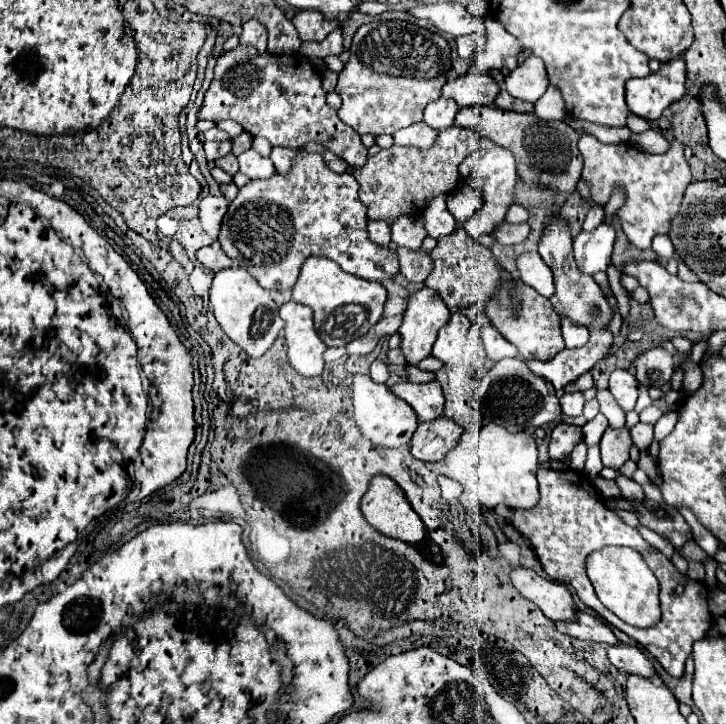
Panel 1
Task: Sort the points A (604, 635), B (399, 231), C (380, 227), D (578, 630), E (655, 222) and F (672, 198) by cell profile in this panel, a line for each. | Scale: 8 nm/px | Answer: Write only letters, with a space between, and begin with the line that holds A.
A D
B
C
E F

